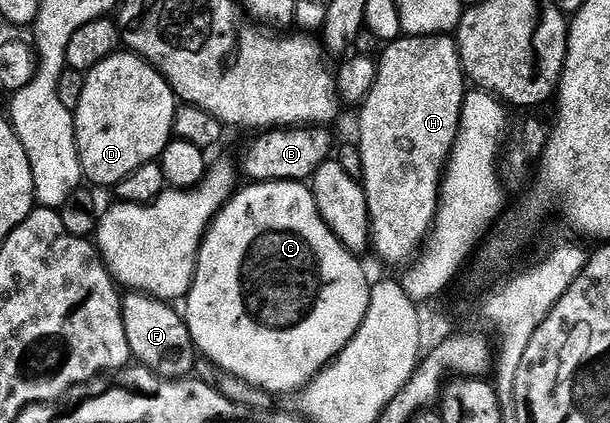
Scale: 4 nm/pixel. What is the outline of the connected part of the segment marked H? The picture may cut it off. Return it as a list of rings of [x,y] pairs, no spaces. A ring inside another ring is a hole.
[[[404,35],[390,42],[378,54],[375,82],[358,113],[359,157],[363,160],[361,184],[373,222],[373,245],[376,250],[379,248],[381,256],[407,257],[426,242],[435,212],[439,209],[441,182],[459,134],[463,99],[468,92],[469,81],[464,74],[463,61],[459,57],[459,46],[454,36]]]

